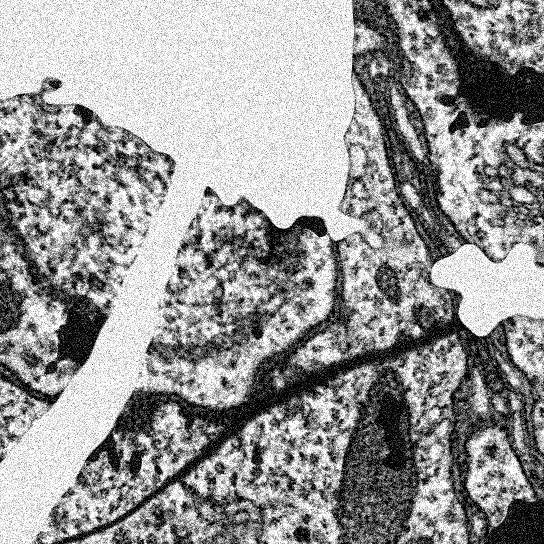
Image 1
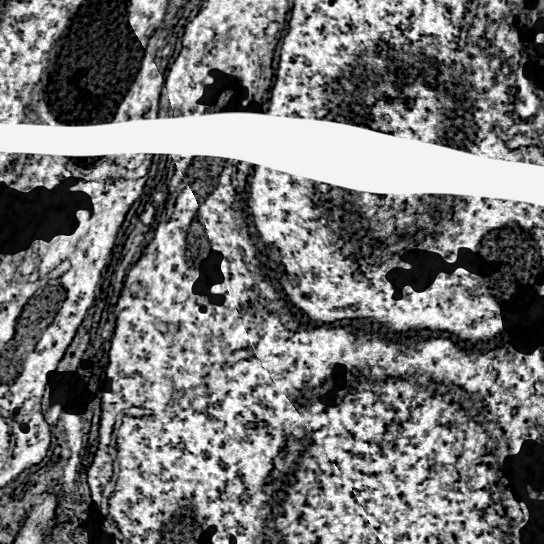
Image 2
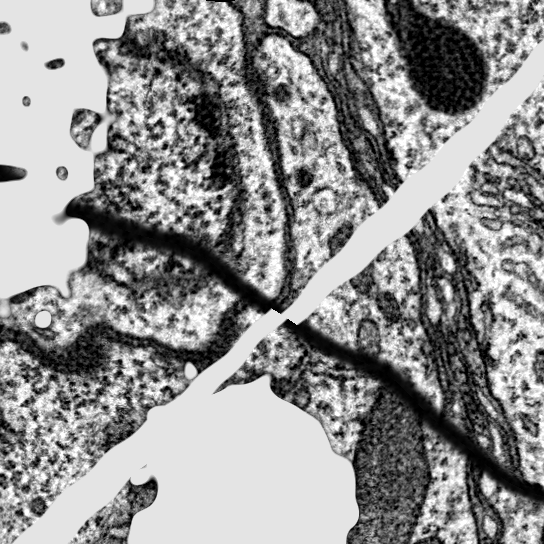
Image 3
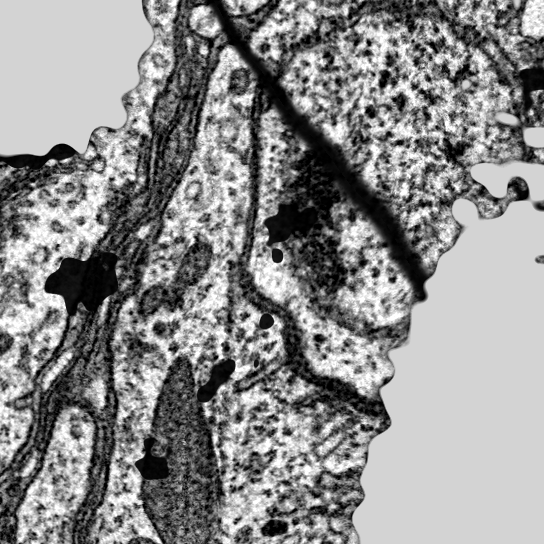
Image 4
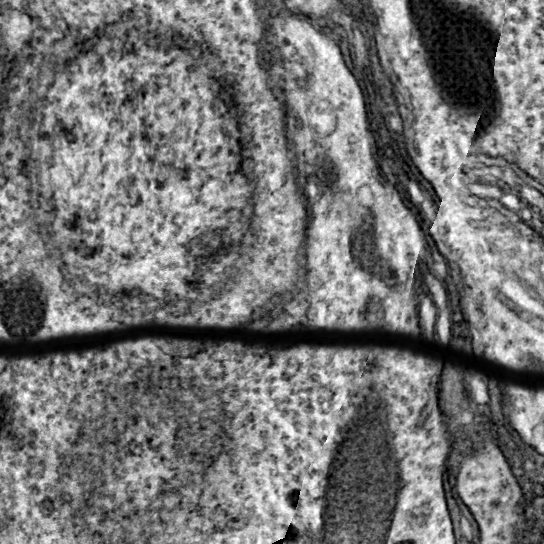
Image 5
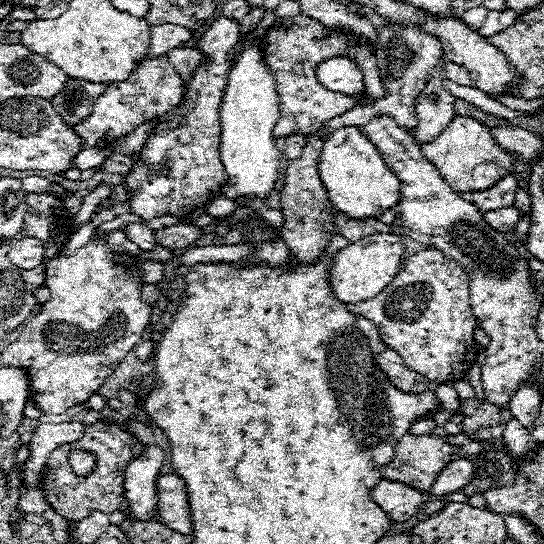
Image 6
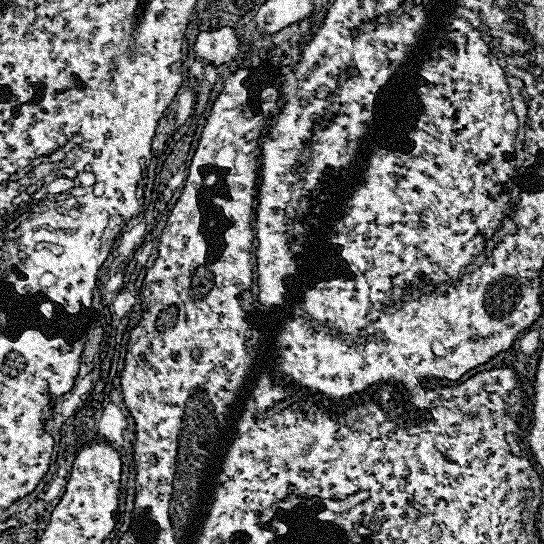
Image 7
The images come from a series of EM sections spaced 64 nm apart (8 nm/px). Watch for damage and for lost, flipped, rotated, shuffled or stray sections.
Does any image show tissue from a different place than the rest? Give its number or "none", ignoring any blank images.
6

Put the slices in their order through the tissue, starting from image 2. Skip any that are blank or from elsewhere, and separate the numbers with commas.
2, 5, 3, 1, 7, 4

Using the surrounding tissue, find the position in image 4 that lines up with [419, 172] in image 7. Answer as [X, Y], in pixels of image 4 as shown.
[417, 210]

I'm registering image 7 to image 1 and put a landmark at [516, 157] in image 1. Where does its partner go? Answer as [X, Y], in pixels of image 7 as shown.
[62, 151]

